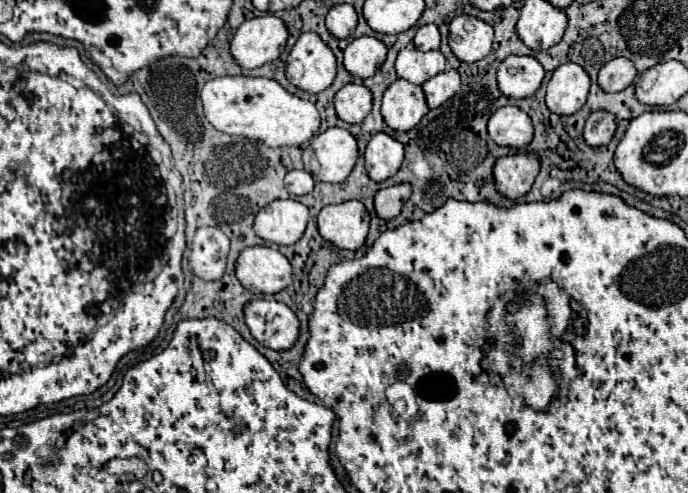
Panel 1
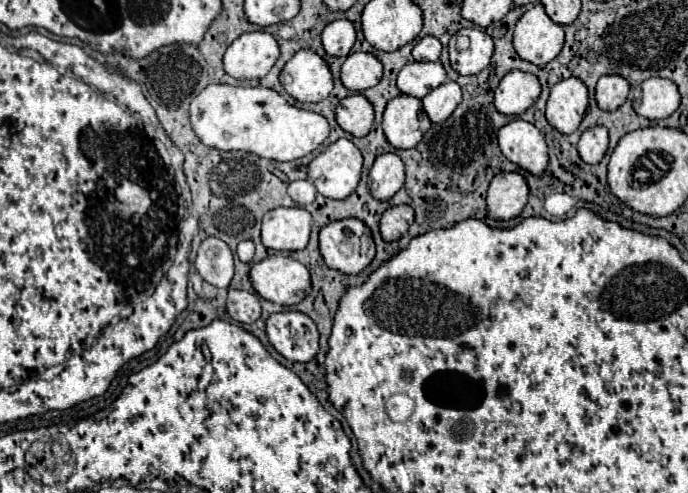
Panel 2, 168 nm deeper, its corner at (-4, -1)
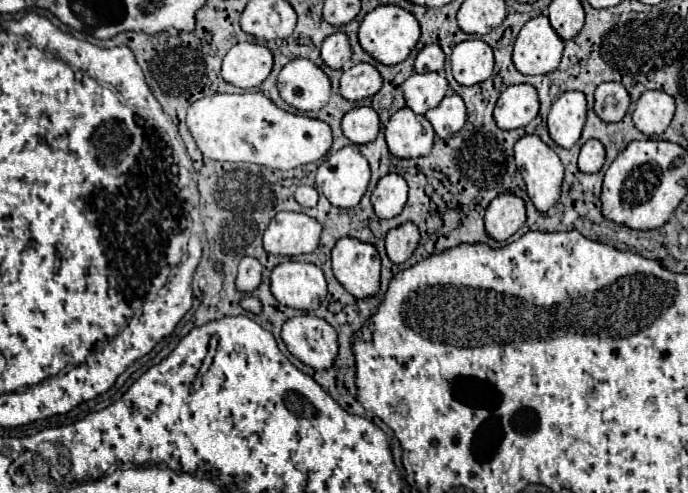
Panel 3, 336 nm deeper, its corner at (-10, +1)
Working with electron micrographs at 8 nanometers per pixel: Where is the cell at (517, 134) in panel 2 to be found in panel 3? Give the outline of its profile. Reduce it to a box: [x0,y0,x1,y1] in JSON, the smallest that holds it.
[514,134,564,212]

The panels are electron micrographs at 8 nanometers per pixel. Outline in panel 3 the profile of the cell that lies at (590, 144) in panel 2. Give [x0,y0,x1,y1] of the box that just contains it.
[578,138,606,174]

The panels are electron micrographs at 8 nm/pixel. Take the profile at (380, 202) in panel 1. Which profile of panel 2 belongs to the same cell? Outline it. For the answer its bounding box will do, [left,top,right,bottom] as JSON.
[380,206,414,242]

